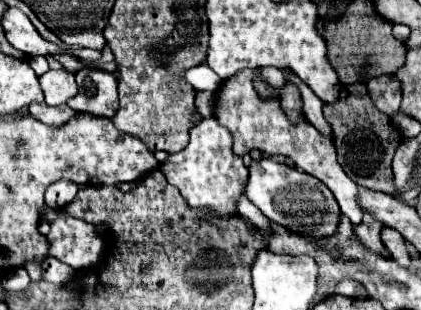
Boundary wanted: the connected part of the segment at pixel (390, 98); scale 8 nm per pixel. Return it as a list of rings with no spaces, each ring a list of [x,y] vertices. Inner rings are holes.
[[[381,75],[377,79],[369,79],[367,89],[369,89],[369,97],[377,105],[377,109],[387,113],[393,119],[393,115],[399,111],[399,103],[401,103],[401,91],[399,91],[397,77]]]

